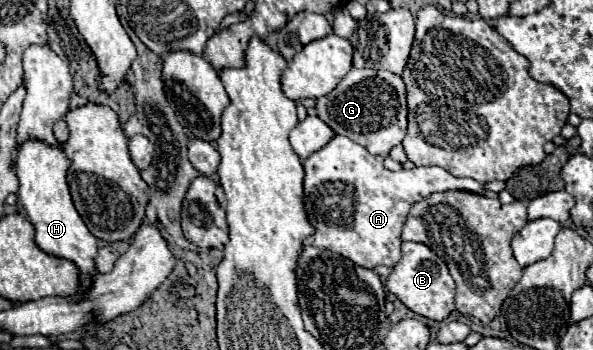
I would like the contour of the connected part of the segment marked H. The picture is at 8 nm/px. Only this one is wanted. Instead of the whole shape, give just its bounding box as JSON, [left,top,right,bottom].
[16,140,98,294]

